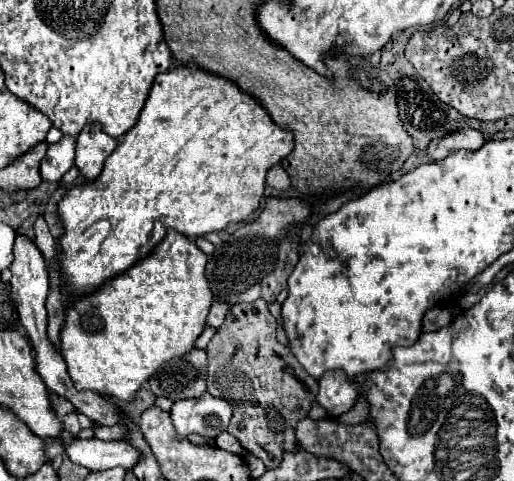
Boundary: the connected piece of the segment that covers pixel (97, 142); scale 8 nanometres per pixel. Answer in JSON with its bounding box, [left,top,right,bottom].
[75,124,117,180]

